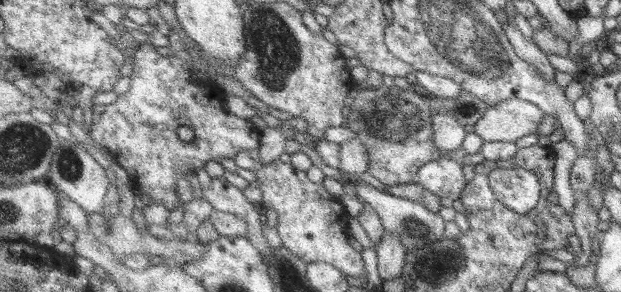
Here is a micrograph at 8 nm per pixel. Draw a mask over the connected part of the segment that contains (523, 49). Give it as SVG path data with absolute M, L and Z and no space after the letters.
M505 16L502 20L506 35L512 42L516 54L525 62L533 64L544 75L544 78L552 79L552 82L555 82L555 68L549 64L547 54L539 46L536 46L533 40L521 34L510 16Z

